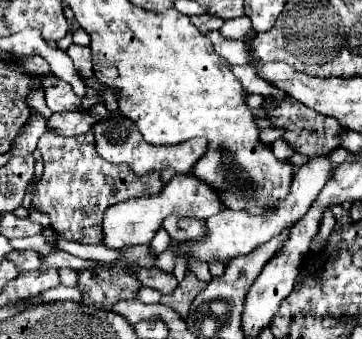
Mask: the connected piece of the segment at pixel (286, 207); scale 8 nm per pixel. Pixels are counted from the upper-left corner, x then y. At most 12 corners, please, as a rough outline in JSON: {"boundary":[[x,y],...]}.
{"boundary":[[312,156],[262,214],[224,208],[178,250],[204,262],[250,254],[292,228],[334,164]]}

